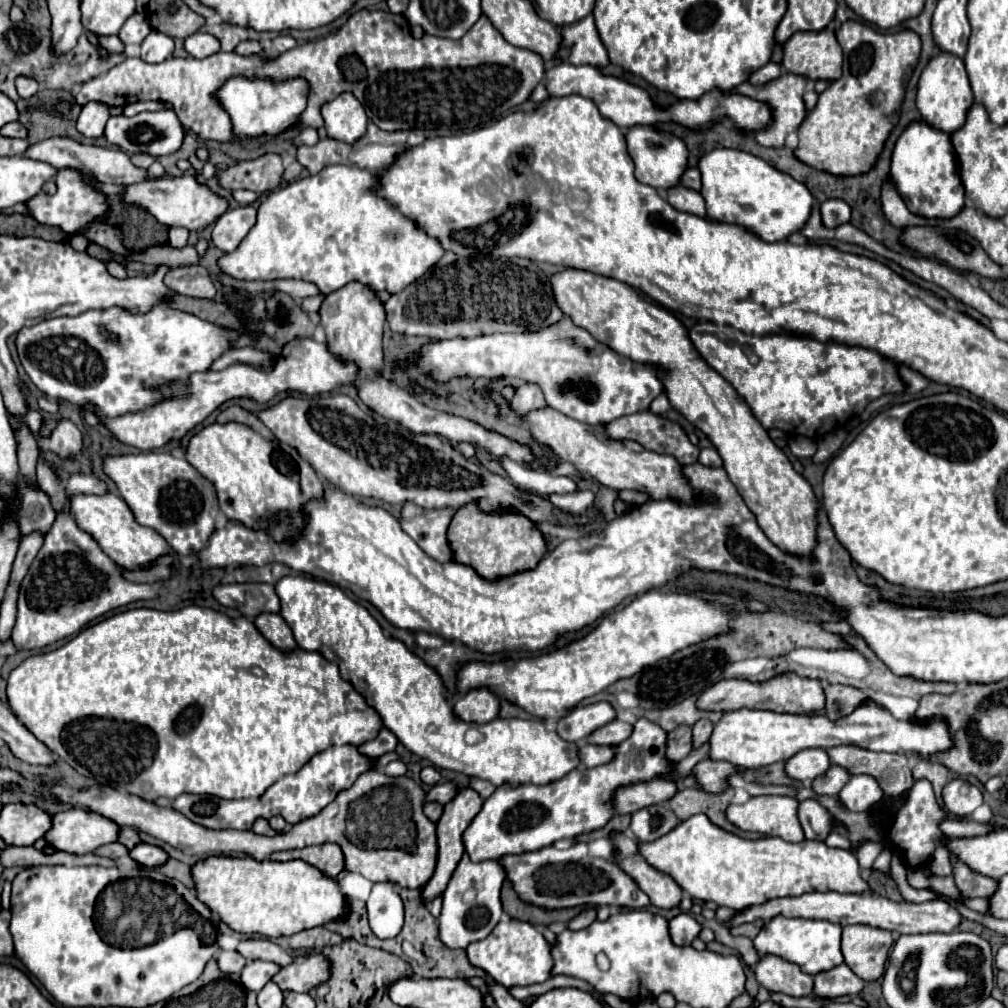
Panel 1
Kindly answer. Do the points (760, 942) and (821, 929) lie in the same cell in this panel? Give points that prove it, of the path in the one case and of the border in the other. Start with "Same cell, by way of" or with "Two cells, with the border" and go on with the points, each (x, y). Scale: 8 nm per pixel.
Same cell, by way of (783, 938), (813, 935)

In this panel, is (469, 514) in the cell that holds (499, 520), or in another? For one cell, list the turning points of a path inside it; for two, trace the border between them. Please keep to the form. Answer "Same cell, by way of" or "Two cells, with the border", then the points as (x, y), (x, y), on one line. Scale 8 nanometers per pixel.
Same cell, by way of (484, 518)

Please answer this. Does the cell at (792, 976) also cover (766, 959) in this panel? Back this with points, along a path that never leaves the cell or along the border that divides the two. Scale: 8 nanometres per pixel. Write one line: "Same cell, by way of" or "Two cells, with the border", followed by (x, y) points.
Same cell, by way of (789, 973)

